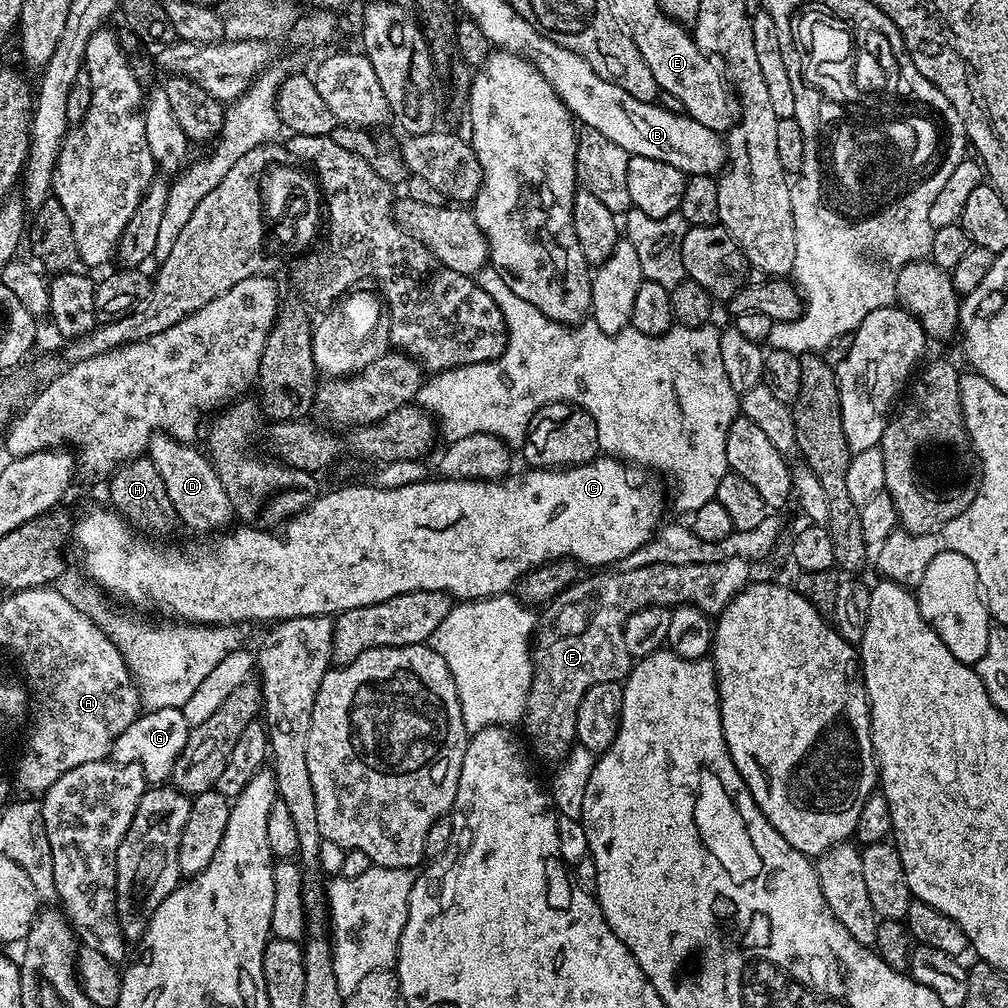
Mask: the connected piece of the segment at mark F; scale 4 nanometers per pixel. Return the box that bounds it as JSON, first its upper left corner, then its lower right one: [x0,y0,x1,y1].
[522,558,753,761]

